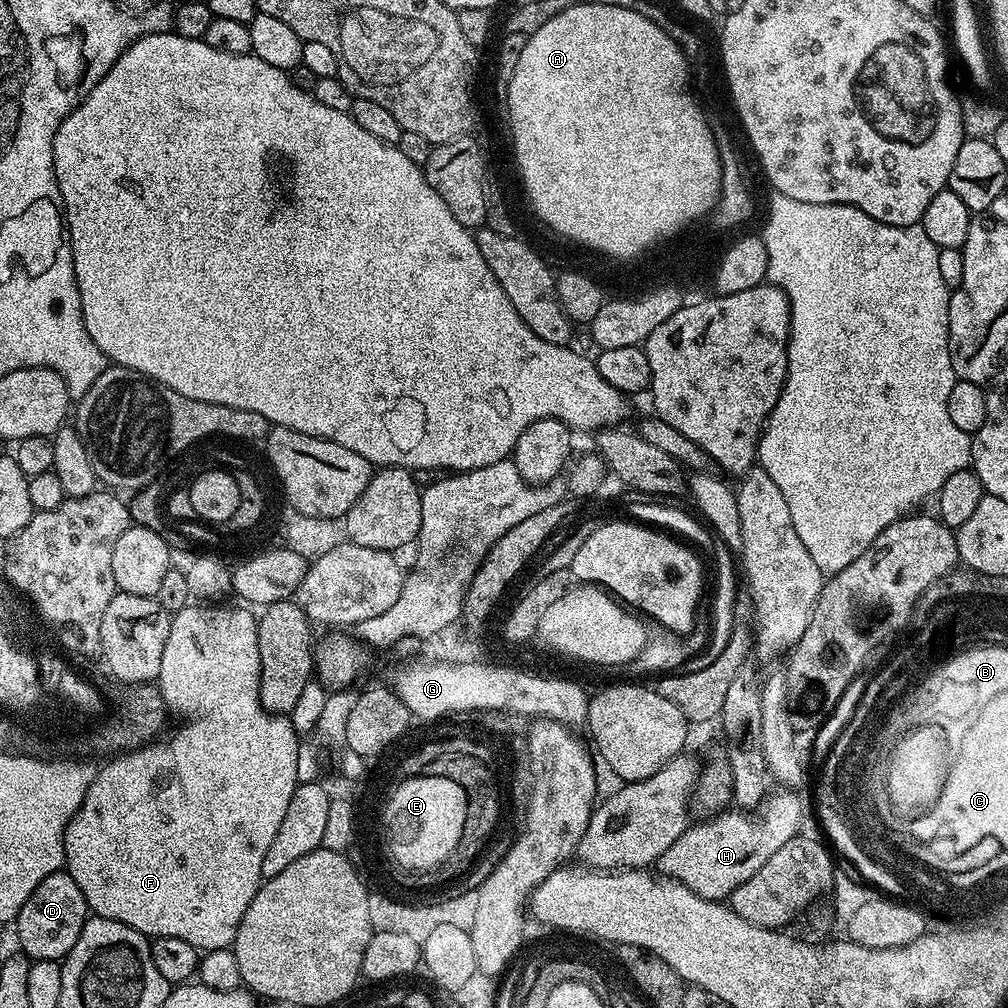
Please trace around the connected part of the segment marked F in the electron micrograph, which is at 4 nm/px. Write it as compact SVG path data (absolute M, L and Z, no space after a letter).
M192 602L172 616L170 638L166 638L166 650L162 650L162 666L158 677L161 698L167 704L169 713L192 716L189 724L184 724L169 740L148 744L129 752L121 752L107 761L105 768L97 771L90 790L82 806L72 816L72 821L64 831L64 868L78 882L78 890L86 898L89 909L97 916L105 916L114 922L122 922L144 936L155 938L182 938L198 950L205 953L219 948L231 949L236 941L236 928L246 914L246 906L254 898L262 883L262 858L286 818L286 809L290 807L290 798L294 798L298 778L298 754L301 741L289 717L284 714L269 714L260 701L260 655L258 654L257 617L242 608L215 608L212 602Z

